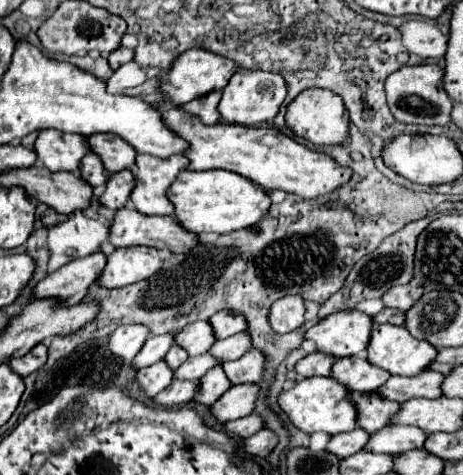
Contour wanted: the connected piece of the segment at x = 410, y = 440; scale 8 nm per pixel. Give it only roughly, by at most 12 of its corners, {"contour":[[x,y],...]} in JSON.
{"contour":[[394,423],[374,433],[366,449],[400,455],[420,449],[422,429]]}

